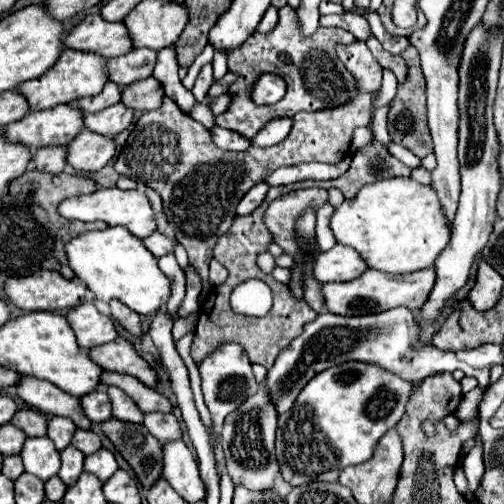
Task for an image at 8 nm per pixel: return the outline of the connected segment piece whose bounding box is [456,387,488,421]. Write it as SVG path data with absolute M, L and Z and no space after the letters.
M476 387L476 389L472 389L470 393L464 395L462 405L460 405L458 411L456 411L456 417L458 417L460 421L472 421L472 419L478 419L480 401L484 399L486 389L488 389L488 387Z

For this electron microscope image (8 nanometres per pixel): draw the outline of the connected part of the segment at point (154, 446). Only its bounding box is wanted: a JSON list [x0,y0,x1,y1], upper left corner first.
[100,419,162,489]

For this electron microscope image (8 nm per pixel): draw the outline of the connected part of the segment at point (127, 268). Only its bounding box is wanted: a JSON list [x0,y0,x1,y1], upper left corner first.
[66,227,172,315]

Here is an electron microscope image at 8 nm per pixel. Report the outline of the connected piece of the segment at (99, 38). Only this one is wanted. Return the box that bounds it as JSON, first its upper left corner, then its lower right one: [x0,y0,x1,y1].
[64,13,132,57]

